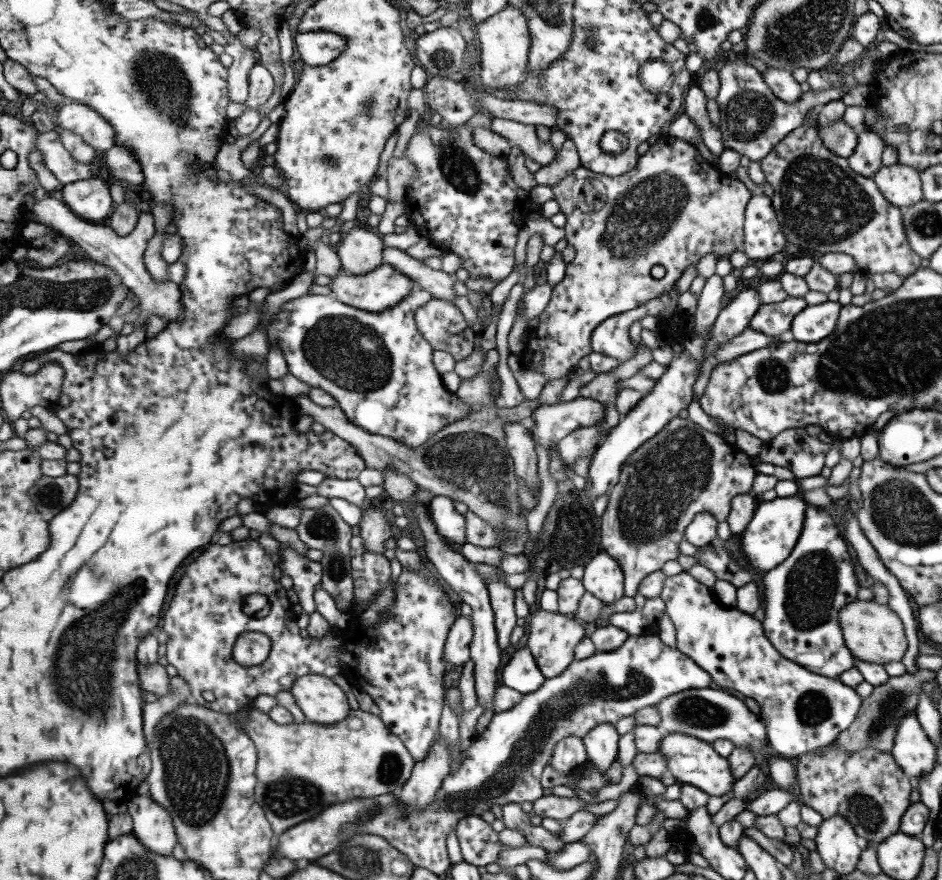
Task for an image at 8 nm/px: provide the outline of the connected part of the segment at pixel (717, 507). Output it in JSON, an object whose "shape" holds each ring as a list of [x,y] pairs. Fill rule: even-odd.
{"shape":[[[673,418],[661,432],[639,446],[627,458],[627,462],[623,462],[619,482],[607,492],[609,500],[601,516],[601,548],[621,566],[621,572],[625,576],[623,596],[635,596],[645,576],[661,570],[665,562],[679,558],[679,544],[693,516],[705,512],[711,514],[717,522],[725,522],[731,510],[731,500],[737,494],[751,494],[755,478],[757,470],[745,452],[727,444],[725,438],[693,424],[689,418]]]}

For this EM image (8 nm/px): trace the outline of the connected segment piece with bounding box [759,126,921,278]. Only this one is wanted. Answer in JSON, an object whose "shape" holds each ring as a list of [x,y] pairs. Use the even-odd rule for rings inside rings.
{"shape":[[[799,126],[789,132],[763,160],[759,160],[759,168],[765,182],[773,188],[769,202],[791,250],[803,248],[821,254],[849,254],[855,260],[855,268],[869,276],[897,274],[899,278],[907,278],[909,274],[919,270],[921,256],[915,254],[907,242],[903,212],[883,198],[873,178],[859,176],[849,168],[847,158],[841,158],[825,148],[819,136],[819,126]]]}

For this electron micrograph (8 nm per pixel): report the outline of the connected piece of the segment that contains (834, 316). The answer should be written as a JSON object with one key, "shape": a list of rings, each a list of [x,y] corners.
{"shape":[[[821,302],[815,306],[805,306],[799,314],[795,314],[791,322],[793,342],[801,344],[817,344],[829,336],[839,322],[839,302]]]}

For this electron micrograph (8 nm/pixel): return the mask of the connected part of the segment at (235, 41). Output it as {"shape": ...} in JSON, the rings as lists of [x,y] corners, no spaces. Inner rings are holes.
{"shape":[[[229,36],[227,40],[229,44],[225,46],[225,52],[233,58],[233,66],[229,68],[229,92],[233,96],[233,102],[245,104],[251,96],[249,76],[251,70],[257,66],[257,50],[249,50],[237,36]]]}

